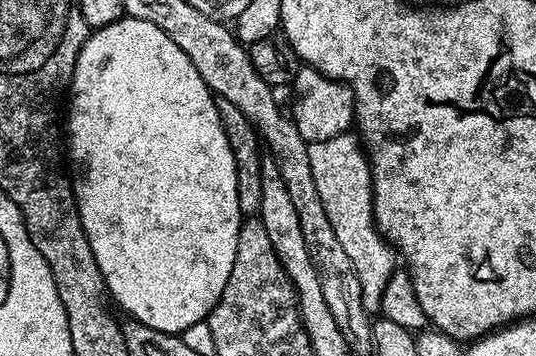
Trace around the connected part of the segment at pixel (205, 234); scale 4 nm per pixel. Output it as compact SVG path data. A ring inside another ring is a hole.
M126 16L115 24L96 27L85 39L75 60L71 97L67 102L67 166L71 171L73 195L83 232L91 244L95 264L99 264L99 272L105 278L110 299L116 305L118 302L132 321L147 324L147 328L155 328L159 332L180 335L195 323L206 321L219 296L223 296L223 288L227 288L227 276L231 276L231 268L235 264L243 221L235 176L235 156L231 152L227 132L223 132L223 124L219 120L217 98L203 76L195 72L195 64L191 64L187 52L183 52L183 48L179 48L179 44L175 44L175 40L171 40L163 28L155 28L155 24L147 24L147 20Z

